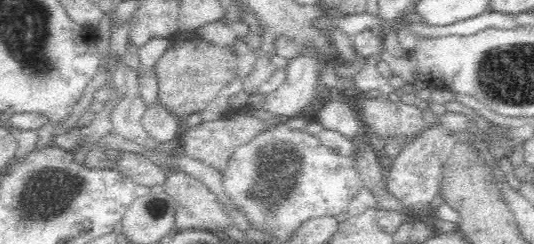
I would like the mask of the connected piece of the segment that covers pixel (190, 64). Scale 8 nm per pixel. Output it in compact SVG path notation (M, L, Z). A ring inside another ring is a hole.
M202 38L192 40L174 40L174 48L170 48L158 62L156 62L156 74L158 74L158 102L166 106L178 120L188 120L192 114L202 114L210 102L222 92L224 86L228 86L238 76L238 58L230 50L218 50L212 48Z

